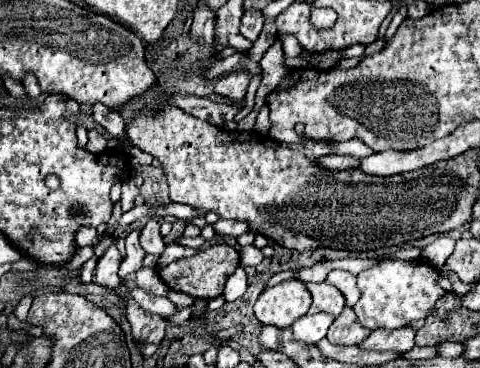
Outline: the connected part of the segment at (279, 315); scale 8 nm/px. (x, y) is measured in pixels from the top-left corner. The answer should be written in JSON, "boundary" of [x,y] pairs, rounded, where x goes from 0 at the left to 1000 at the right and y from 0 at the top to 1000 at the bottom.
{"boundary":[[[596,761],[542,799],[529,853],[546,880],[608,886],[646,837],[646,793],[625,761]]]}

